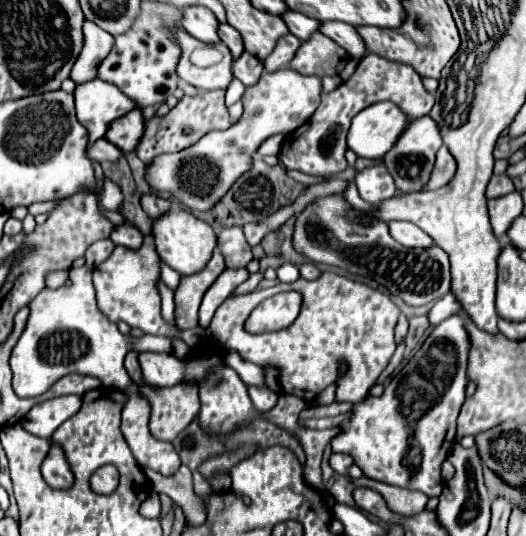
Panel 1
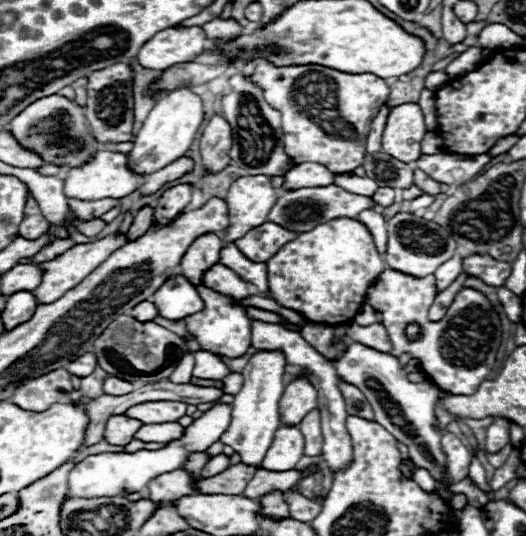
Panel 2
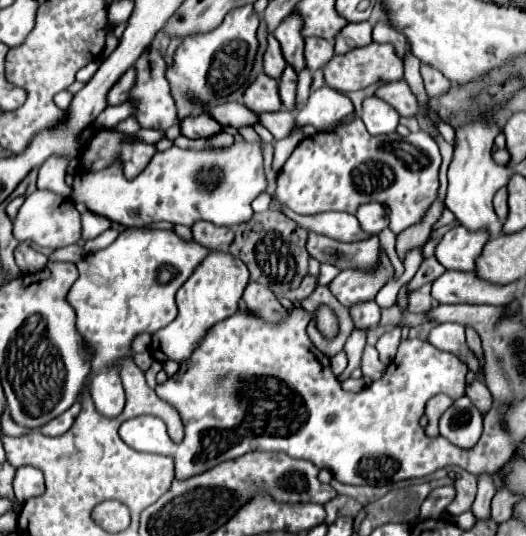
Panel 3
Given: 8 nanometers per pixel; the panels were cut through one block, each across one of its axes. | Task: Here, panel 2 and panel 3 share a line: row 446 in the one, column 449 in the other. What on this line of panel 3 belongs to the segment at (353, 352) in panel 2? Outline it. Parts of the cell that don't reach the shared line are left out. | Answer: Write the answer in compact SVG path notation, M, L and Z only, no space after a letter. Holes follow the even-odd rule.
M468 396L454 400L454 404L440 418L440 434L454 446L470 450L482 434L482 414L468 402Z

